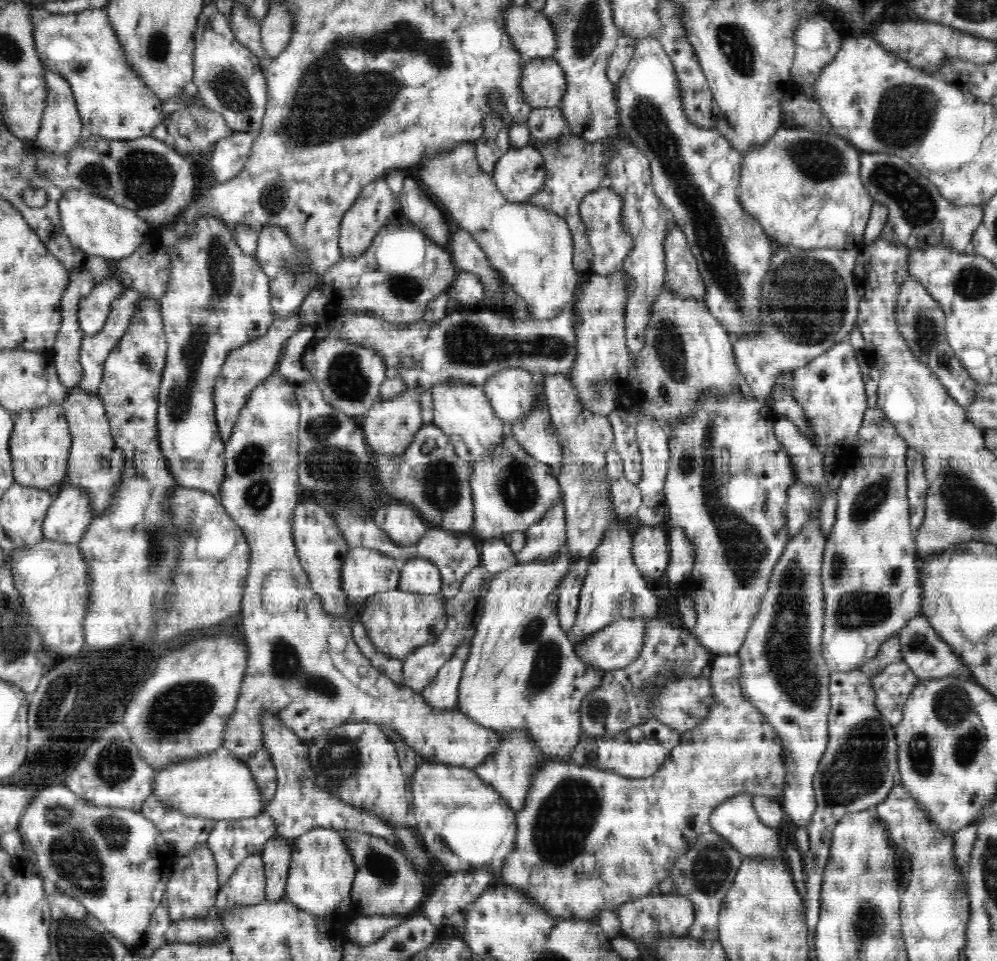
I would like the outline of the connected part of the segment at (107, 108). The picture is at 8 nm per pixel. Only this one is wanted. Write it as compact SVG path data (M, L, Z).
M26 4L34 25L34 45L44 63L44 70L60 73L70 83L84 135L110 140L150 136L164 120L163 105L126 61L106 10L94 8L77 14L51 14L41 6Z

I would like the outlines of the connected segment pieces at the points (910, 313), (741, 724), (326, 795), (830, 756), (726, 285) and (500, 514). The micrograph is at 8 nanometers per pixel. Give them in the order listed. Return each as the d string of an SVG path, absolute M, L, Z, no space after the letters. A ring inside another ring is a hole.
M908 278L902 282L902 288L898 292L898 308L896 308L896 323L898 331L902 335L902 340L908 343L910 351L914 354L915 360L924 362L934 375L940 380L940 383L947 389L950 397L954 397L956 403L964 408L970 406L976 400L976 392L979 386L967 370L961 364L961 361L955 357L955 354L947 339L945 331L945 312L940 303L930 295L926 287L916 281Z
M736 654L718 655L710 663L707 673L714 697L710 712L697 727L681 734L680 742L672 749L658 772L655 772L651 777L630 780L630 777L619 775L614 771L578 766L574 762L545 761L538 768L538 772L532 776L526 802L523 808L516 813L517 836L514 851L507 856L506 866L502 870L502 880L506 882L504 885L510 885L510 887L518 889L519 892L546 908L550 915L558 917L558 919L588 919L588 921L594 921L604 910L618 911L622 905L632 902L634 899L640 899L657 892L660 882L671 877L671 870L676 860L687 854L691 847L694 847L698 836L701 836L704 829L707 828L712 811L721 802L731 796L746 792L768 796L775 800L780 799L786 782L785 760L782 759L782 741L780 741L780 735L774 731L774 727L766 721L766 717L742 693L740 672L742 672L742 661L738 659Z
M270 712L270 714L264 714L264 716L262 716L262 722L260 722L260 723L262 723L262 744L263 744L263 748L268 750L268 755L270 755L270 759L272 759L272 763L274 763L274 769L276 769L276 780L277 780L277 788L275 790L275 795L269 800L268 804L266 804L264 806L264 808L262 808L262 812L260 812L260 813L268 813L268 815L270 815L270 817L272 817L272 821L274 821L274 825L276 825L276 828L277 828L277 838L286 839L286 840L289 840L290 842L292 842L293 840L297 839L298 837L302 837L302 834L309 832L309 830L313 829L313 828L324 827L324 828L330 828L330 829L336 829L336 830L346 829L346 830L350 830L352 832L372 834L373 836L378 836L379 838L384 838L390 845L393 845L398 850L401 850L401 852L403 852L404 856L406 857L406 853L404 853L404 851L402 851L402 847L400 847L400 843L398 843L398 837L396 837L396 833L394 833L394 830L393 830L392 826L390 826L390 824L386 824L386 822L380 821L380 819L378 819L378 817L374 817L374 815L370 815L370 813L358 811L357 808L354 808L354 807L344 803L344 801L342 801L342 799L340 799L336 796L333 796L333 797L330 796L330 789L326 789L326 787L318 787L318 785L316 785L316 779L314 779L314 769L312 769L312 765L310 765L310 761L308 761L308 750L310 750L310 742L305 742L304 740L300 739L300 737L298 737L298 735L294 734L294 731L292 729L289 729L287 726L284 726L284 724L282 724L282 721L278 720L277 716L274 716L273 714L271 714L271 712Z
M861 669L832 671L830 676L829 741L812 780L816 812L805 828L810 838L810 850L802 854L808 891L806 920L811 936L815 936L820 918L822 878L830 859L834 827L844 815L876 808L900 783L895 726L886 721L876 708L872 679Z
M652 37L640 39L616 86L620 134L650 161L654 193L672 213L676 226L686 235L688 246L696 259L700 277L706 283L704 304L728 334L734 338L758 336L765 328L761 324L761 284L769 271L773 255L772 242L758 219L746 213L738 201L738 184L743 154L724 138L716 127L692 125L682 108L681 88L671 58L661 42Z
M505 426L507 433L501 440L501 445L496 447L485 459L480 459L471 464L470 487L473 493L474 522L472 534L480 541L491 538L503 538L504 535L516 532L525 532L532 524L536 524L556 504L563 501L564 493L558 479L552 475L550 467L536 461L534 457L522 449L516 439L511 435L510 427Z

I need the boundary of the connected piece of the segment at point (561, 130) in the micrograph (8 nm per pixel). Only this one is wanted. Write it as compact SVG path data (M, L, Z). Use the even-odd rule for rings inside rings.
M558 107L535 108L530 112L526 123L529 126L531 138L541 140L541 144L544 144L546 140L554 140L558 134L559 136L572 135L572 129L566 123L566 119Z

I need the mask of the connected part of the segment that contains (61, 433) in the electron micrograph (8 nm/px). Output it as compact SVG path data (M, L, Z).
M46 406L26 410L14 416L14 429L10 436L12 474L18 485L26 488L48 489L54 484L63 485L66 466L72 446L70 426L61 406Z

